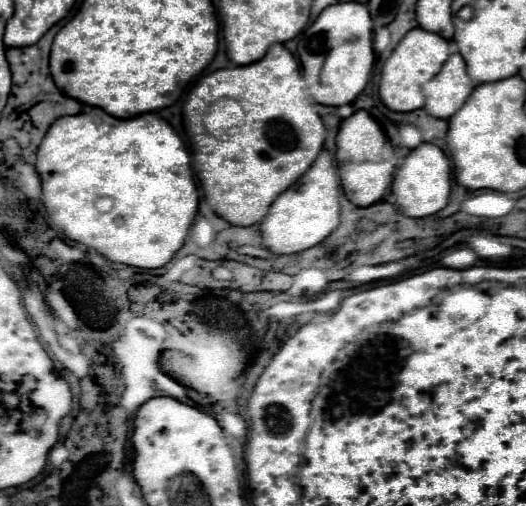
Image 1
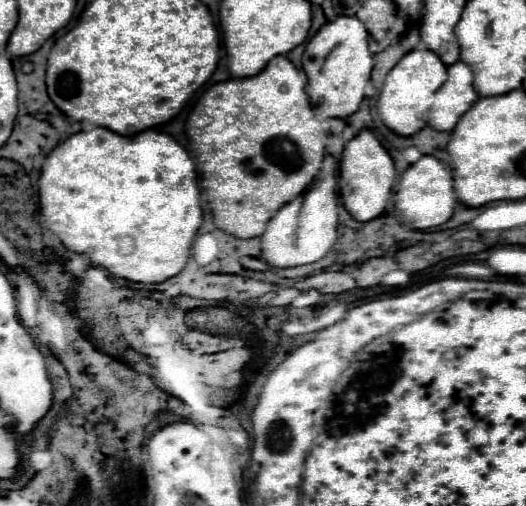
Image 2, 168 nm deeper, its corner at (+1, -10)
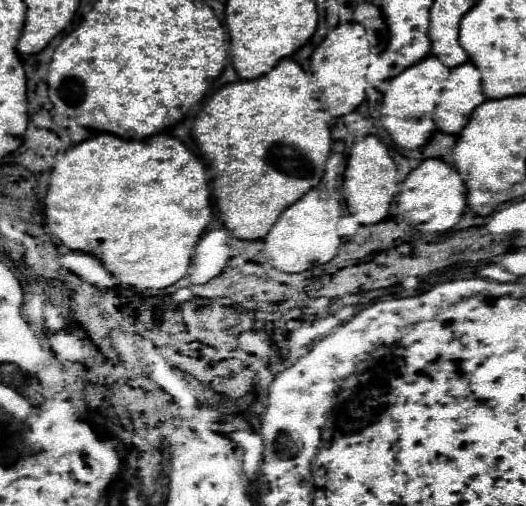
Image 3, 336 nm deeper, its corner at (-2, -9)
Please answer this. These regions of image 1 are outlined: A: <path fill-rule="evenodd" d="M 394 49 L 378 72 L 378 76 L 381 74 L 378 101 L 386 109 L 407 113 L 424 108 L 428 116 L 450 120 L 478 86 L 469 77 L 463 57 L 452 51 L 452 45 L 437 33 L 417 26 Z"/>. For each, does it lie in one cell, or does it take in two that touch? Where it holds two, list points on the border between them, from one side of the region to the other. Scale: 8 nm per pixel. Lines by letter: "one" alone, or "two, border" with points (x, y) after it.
A: two, border (451, 50), (442, 67), (422, 87), (424, 107)

